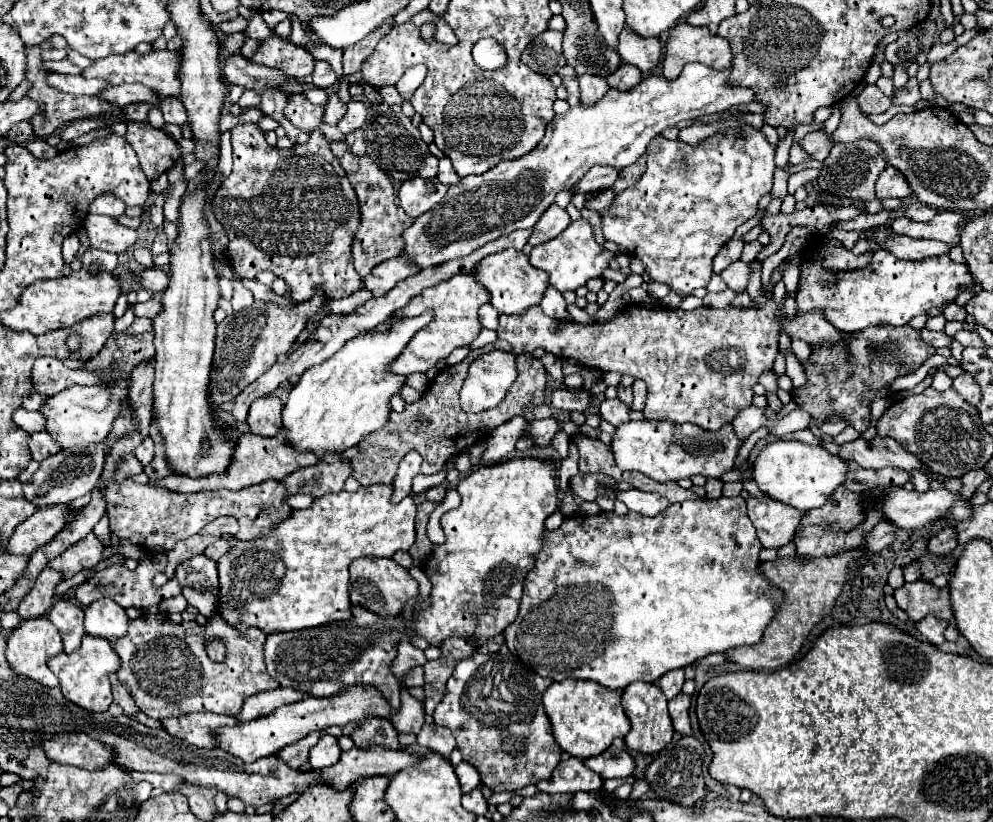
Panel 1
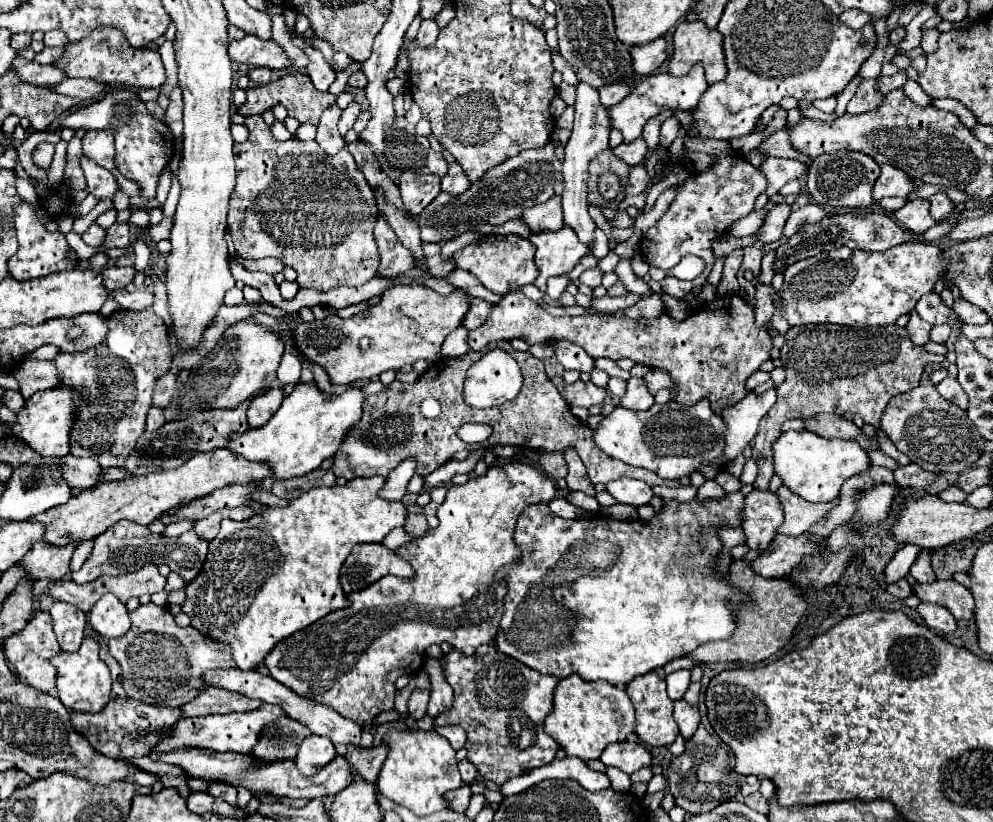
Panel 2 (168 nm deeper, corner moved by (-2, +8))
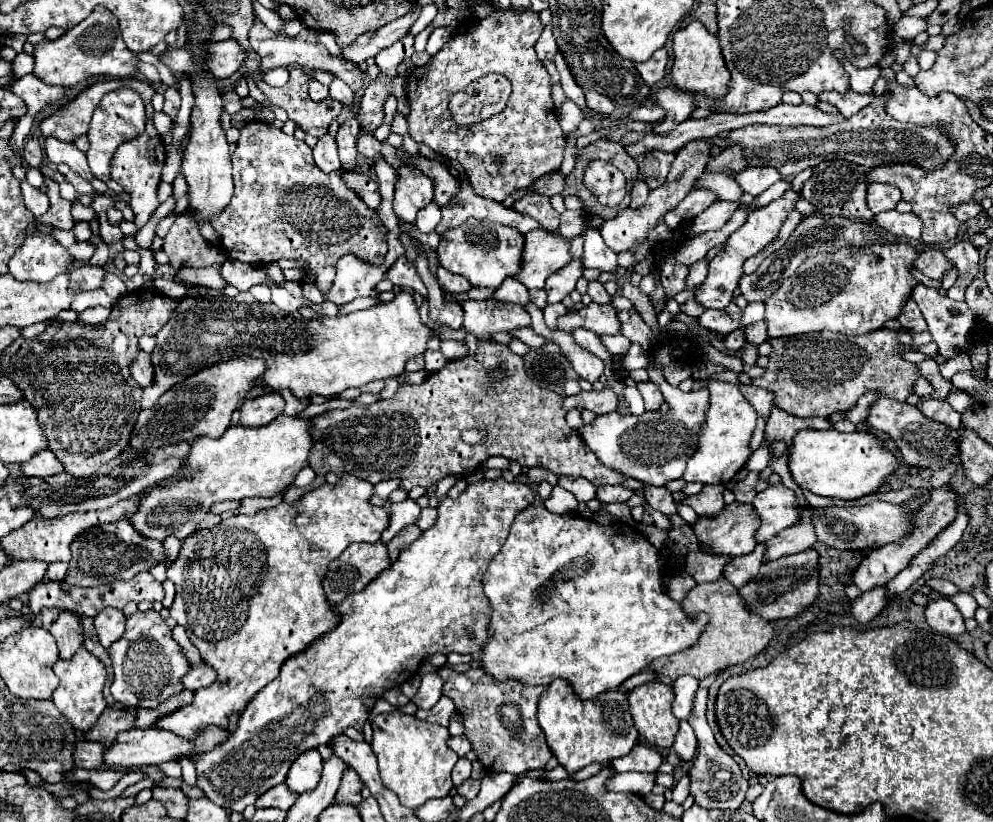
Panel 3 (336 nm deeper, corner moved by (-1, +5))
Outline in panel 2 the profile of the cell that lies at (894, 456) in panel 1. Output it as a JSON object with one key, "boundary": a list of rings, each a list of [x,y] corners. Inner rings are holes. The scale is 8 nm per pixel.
{"boundary":[[[822,414],[820,418],[806,420],[806,426],[808,426],[808,430],[812,430],[812,432],[824,436],[824,438],[842,438],[842,440],[850,438],[850,440],[856,440],[866,452],[880,448],[878,436],[868,438],[860,428],[854,426],[854,422],[848,422],[844,418],[834,418],[832,414]]]}

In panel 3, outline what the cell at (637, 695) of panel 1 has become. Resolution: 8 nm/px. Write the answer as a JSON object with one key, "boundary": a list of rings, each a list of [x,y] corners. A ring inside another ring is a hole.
{"boundary":[[[651,681],[629,691],[629,709],[635,729],[655,747],[671,747],[679,731],[679,721],[671,713],[673,689],[661,681]]]}

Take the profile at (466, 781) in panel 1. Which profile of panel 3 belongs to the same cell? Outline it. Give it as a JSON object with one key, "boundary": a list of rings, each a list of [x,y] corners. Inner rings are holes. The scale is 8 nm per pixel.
{"boundary":[[[463,757],[463,759],[457,761],[457,765],[455,765],[455,769],[453,769],[453,783],[459,785],[459,783],[463,783],[465,779],[469,779],[469,775],[471,775],[471,761]]]}

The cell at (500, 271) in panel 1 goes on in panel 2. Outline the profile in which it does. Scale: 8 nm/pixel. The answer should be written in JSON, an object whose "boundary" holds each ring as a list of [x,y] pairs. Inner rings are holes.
{"boundary":[[[514,234],[502,236],[502,238],[488,238],[478,244],[466,246],[464,250],[456,252],[456,266],[472,272],[484,288],[488,288],[500,296],[520,290],[526,284],[532,284],[540,274],[540,270],[536,268],[536,262],[534,262],[532,242],[524,240],[520,236],[514,236]]]}

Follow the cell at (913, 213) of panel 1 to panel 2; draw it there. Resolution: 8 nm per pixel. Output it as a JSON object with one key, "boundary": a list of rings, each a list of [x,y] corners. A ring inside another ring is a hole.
{"boundary":[[[938,192],[938,194],[930,196],[928,202],[930,202],[932,218],[934,218],[936,222],[948,218],[948,216],[952,214],[952,210],[954,210],[954,202],[950,202],[950,198],[948,198],[944,192]]]}

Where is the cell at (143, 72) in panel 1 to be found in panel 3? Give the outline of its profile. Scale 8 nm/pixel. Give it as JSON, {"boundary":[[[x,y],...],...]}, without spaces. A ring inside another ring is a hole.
{"boundary":[[[99,5],[85,21],[65,31],[59,39],[55,41],[43,39],[41,43],[37,43],[33,59],[35,59],[33,75],[47,85],[61,85],[61,87],[83,83],[85,77],[93,75],[133,77],[137,73],[137,61],[139,61],[137,55],[123,45],[119,25],[103,5]]]}

